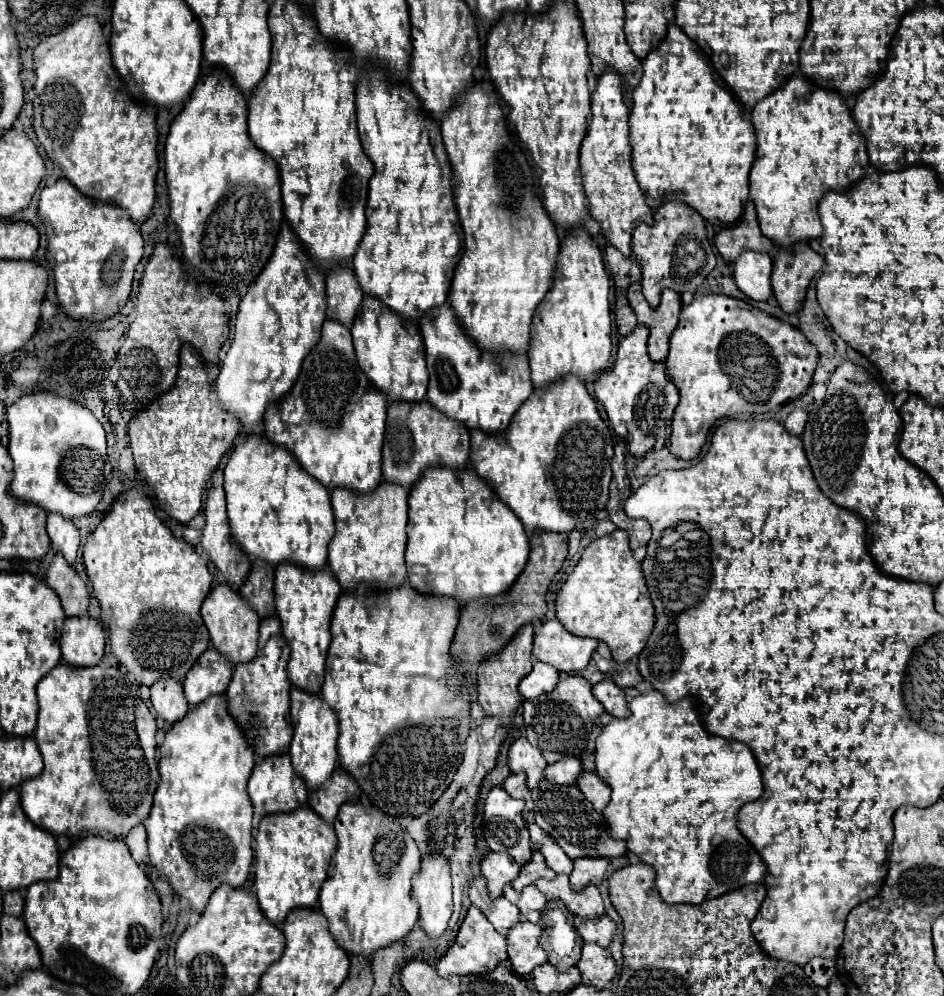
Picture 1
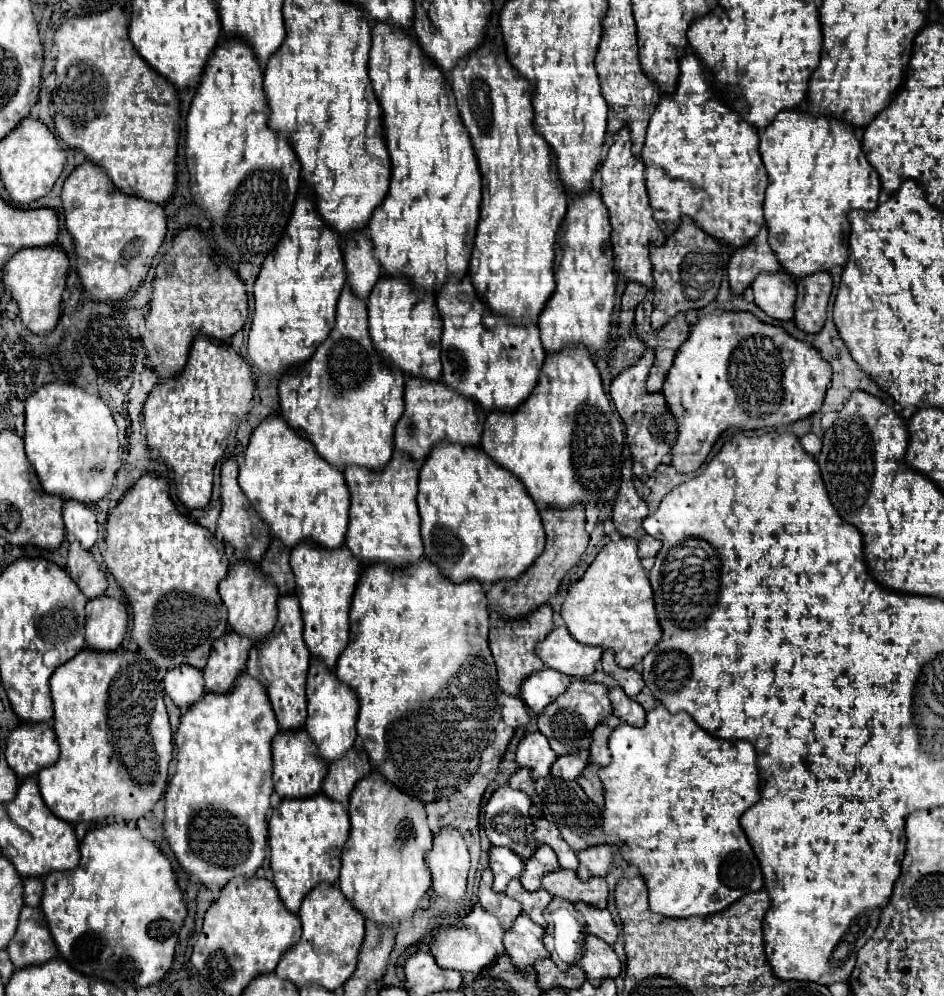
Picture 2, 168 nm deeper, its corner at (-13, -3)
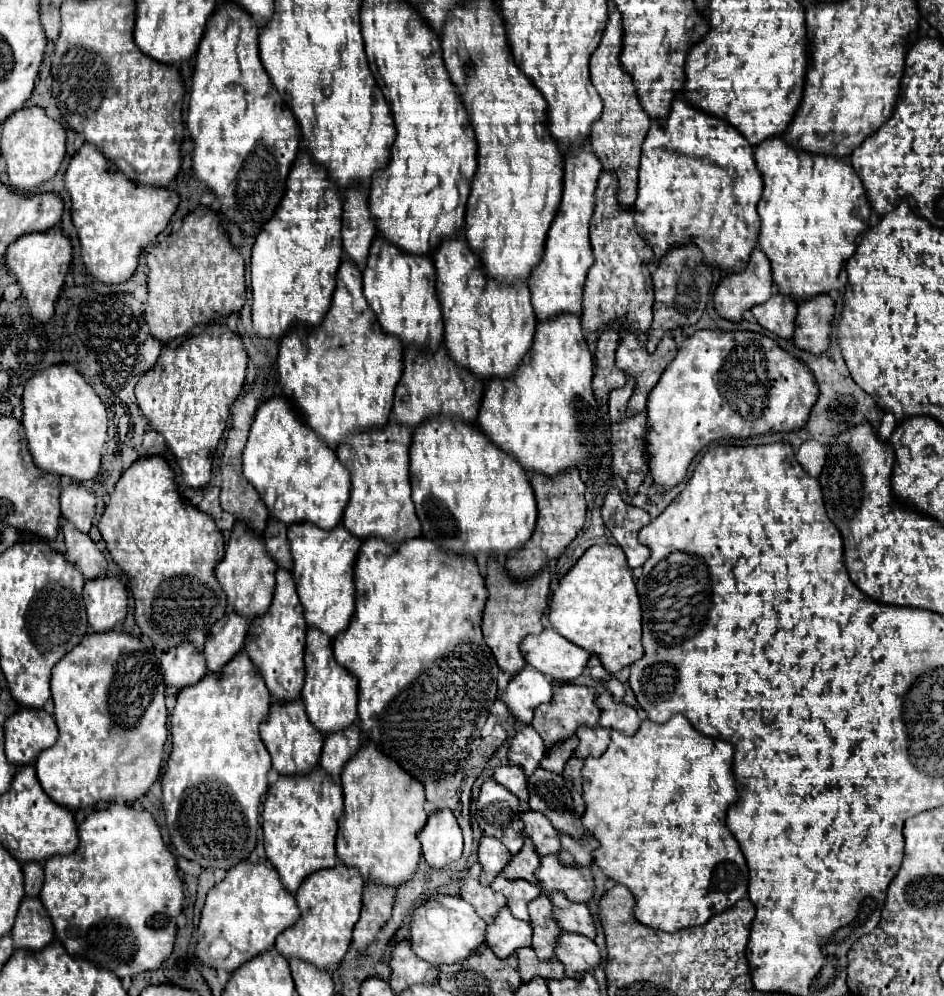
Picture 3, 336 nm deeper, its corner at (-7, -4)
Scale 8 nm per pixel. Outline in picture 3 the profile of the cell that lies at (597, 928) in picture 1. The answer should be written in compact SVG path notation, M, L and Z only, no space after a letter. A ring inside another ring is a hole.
M552 893L548 897L554 903L554 917L564 931L586 935L590 939L596 937L592 915L584 903L572 903L566 899L564 893Z

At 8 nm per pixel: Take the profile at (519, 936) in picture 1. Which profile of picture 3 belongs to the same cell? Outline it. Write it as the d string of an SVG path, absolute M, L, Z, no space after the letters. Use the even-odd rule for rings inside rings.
M508 907L500 909L494 923L486 929L486 945L494 951L496 957L510 957L522 947L532 945L532 927L516 919Z

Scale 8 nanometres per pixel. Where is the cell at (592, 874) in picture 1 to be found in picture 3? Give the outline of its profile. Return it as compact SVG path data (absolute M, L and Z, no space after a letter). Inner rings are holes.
M560 835L560 843L562 843L562 851L558 855L558 859L564 865L578 865L578 867L590 867L594 863L594 849L596 849L596 839L594 837L586 837L584 845L580 845L578 841L574 841L568 835Z

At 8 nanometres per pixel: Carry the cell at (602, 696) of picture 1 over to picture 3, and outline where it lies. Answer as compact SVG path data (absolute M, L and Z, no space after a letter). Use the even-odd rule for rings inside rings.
M608 691L598 695L598 707L602 711L600 725L620 729L626 735L634 735L640 727L640 717L636 715L636 709L626 703L616 703Z

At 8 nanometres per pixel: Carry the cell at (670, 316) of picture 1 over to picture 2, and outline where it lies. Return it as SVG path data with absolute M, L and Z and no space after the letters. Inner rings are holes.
M650 300L640 302L636 308L634 326L636 326L636 336L646 344L646 348L652 348L656 354L654 366L646 382L646 390L652 394L662 390L664 378L672 368L674 356L682 346L682 342L688 338L690 326L686 324L684 314L680 314L680 316L674 316L660 332L654 332L650 328L650 314L652 314L652 302Z

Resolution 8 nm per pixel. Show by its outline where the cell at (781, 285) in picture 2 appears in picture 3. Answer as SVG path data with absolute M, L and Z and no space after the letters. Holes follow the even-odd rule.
M774 293L766 303L754 305L752 313L762 327L766 327L768 331L782 339L790 339L794 333L796 309L798 309L796 299L782 293Z

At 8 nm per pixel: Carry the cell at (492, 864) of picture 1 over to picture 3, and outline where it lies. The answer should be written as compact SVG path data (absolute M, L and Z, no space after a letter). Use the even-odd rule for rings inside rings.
M482 837L480 847L478 847L478 857L480 857L480 865L482 865L480 883L490 885L494 881L494 877L498 873L502 873L502 869L508 865L512 855L494 837Z

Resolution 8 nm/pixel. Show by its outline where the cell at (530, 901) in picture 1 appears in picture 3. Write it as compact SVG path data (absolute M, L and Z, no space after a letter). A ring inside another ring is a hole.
M502 873L494 879L492 883L492 889L502 893L506 899L508 899L508 907L512 911L512 915L516 919L522 919L522 921L530 921L530 915L528 915L528 903L534 901L534 897L540 895L540 889L538 885L532 885L524 879L516 879L516 881L510 881L506 877L502 877Z

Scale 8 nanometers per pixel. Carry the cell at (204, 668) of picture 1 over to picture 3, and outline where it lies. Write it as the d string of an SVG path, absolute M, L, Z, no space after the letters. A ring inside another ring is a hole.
M226 613L212 625L210 637L204 645L208 673L218 675L224 669L224 665L242 651L248 625L250 623L236 613Z

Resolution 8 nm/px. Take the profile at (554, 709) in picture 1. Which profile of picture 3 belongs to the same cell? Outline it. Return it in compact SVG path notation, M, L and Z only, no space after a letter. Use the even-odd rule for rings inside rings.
M562 683L554 691L552 701L548 705L540 705L536 709L532 727L540 733L540 737L544 739L544 745L550 747L550 745L556 745L558 741L566 741L568 737L572 737L580 725L596 727L598 721L600 721L600 709L596 705L596 691L592 687L582 687L582 685L574 685L574 683Z

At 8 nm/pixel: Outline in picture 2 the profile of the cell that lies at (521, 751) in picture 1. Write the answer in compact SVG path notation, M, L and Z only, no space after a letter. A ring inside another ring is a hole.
M542 732L526 734L516 750L518 766L526 766L532 772L532 778L544 778L550 774L550 766L556 760L556 752L552 752L546 736Z

